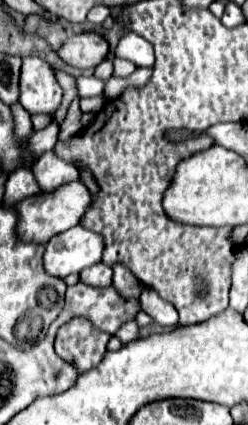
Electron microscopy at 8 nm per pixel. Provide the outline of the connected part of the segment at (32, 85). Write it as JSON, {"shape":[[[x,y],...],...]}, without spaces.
{"shape":[[[25,56],[19,76],[19,104],[29,114],[53,114],[63,98],[55,70],[37,56]]]}

